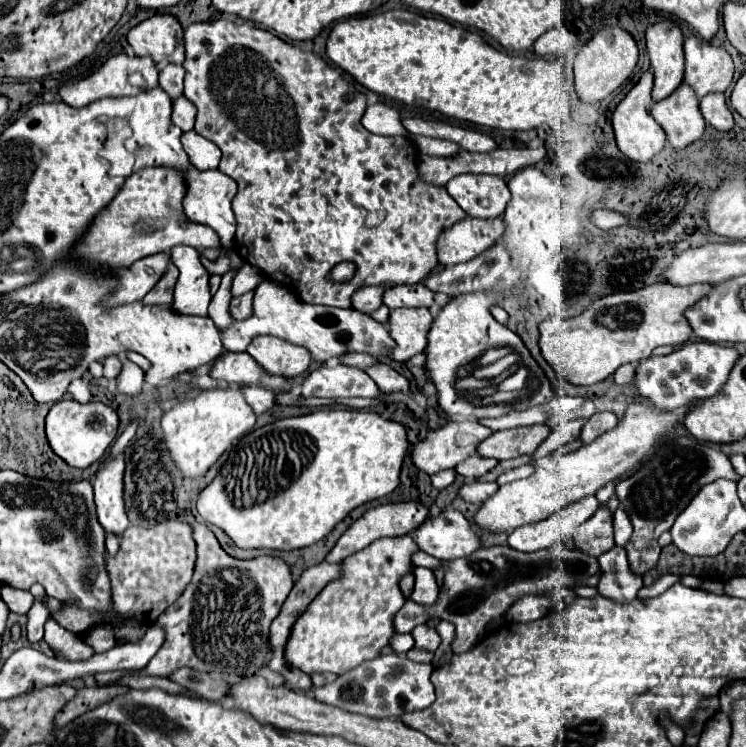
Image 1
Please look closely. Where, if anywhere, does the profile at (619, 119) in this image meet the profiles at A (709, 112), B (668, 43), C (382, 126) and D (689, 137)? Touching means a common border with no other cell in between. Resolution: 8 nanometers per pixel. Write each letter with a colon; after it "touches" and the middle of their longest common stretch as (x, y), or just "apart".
A: apart
B: touches (652, 85)
C: apart
D: touches (657, 121)

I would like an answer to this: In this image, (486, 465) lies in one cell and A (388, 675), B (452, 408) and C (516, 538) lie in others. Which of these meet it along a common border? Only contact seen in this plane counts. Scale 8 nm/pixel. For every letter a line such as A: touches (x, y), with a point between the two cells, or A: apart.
A: apart
B: apart
C: apart

